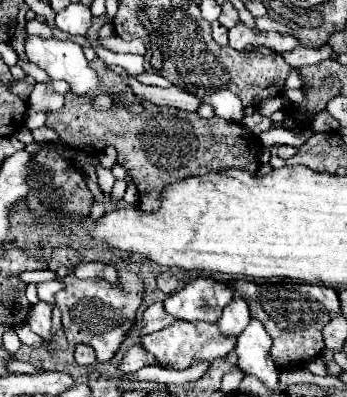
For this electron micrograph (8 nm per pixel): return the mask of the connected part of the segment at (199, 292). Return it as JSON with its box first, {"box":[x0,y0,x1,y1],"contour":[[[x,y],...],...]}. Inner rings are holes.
{"box":[165,278,233,322],"contour":[[[197,278],[185,288],[167,296],[165,310],[185,322],[217,322],[223,308],[233,300],[233,292],[211,278]]]}

